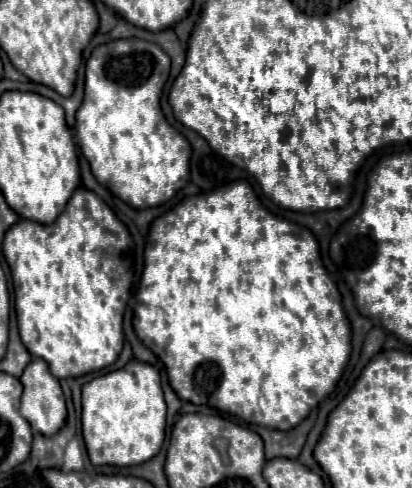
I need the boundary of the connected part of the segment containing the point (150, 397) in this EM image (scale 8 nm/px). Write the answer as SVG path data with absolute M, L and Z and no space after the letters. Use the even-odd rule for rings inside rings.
M130 360L124 368L96 376L82 386L82 434L96 466L134 466L154 458L164 442L166 404L154 366Z

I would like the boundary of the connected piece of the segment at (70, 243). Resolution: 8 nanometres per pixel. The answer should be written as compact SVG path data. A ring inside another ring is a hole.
M78 188L72 194L54 224L18 220L18 224L6 232L4 256L12 274L14 310L18 316L20 338L32 356L48 362L52 376L76 378L88 372L98 372L118 358L124 344L122 314L132 284L132 268L126 262L122 246L132 246L126 226L114 216L98 194L86 188Z

